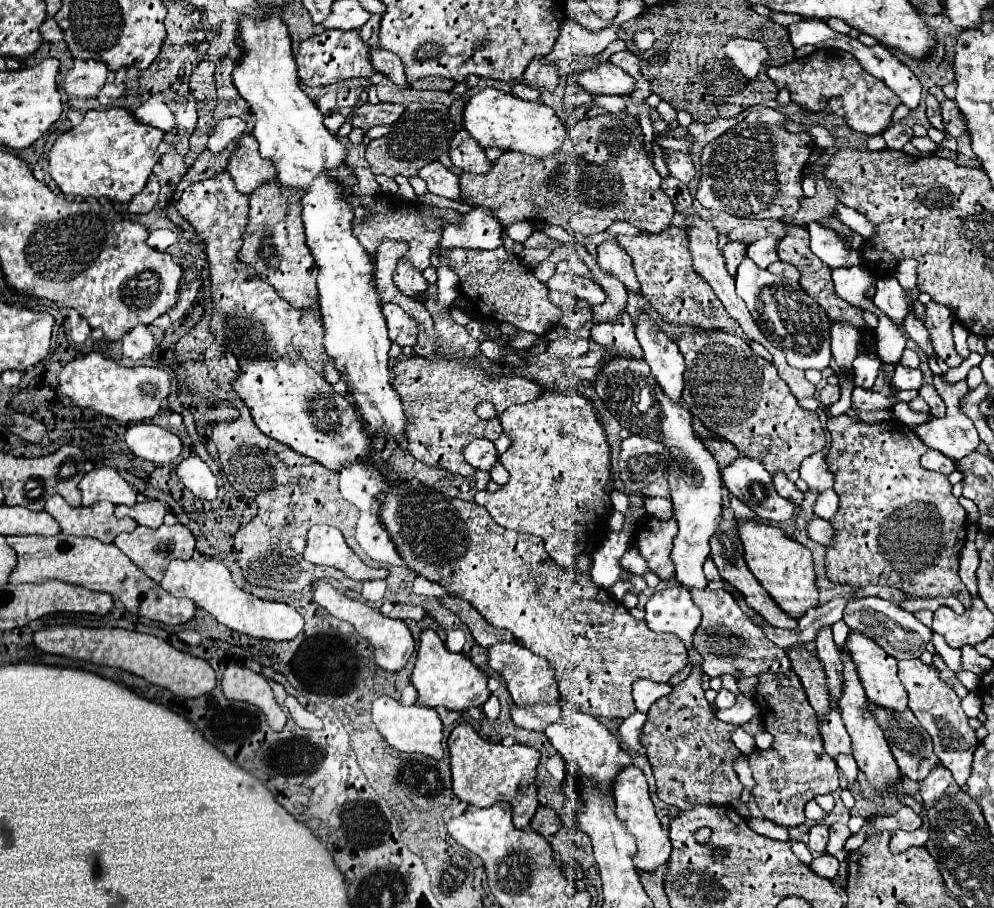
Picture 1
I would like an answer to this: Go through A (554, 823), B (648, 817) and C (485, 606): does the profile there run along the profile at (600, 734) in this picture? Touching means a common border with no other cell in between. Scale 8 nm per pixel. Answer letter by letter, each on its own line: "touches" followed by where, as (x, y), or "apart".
A: apart
B: touches (618, 775)
C: touches (576, 706)

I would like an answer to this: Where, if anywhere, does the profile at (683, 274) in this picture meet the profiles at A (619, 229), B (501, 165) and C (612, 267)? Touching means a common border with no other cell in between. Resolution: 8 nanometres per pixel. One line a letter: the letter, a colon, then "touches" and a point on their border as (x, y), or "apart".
A: touches (629, 236)
B: touches (656, 233)
C: touches (632, 265)

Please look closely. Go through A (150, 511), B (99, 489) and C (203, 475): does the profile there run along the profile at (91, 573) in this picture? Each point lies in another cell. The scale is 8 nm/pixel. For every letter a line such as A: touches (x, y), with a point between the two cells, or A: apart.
A: apart
B: apart
C: apart

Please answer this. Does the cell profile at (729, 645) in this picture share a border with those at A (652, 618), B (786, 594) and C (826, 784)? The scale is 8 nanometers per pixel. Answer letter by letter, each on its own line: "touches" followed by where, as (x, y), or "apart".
A: touches (700, 615)
B: apart
C: touches (774, 672)

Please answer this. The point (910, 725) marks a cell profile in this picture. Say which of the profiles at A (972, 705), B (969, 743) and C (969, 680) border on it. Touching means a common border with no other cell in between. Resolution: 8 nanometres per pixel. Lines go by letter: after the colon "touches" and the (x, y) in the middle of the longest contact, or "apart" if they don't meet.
A: apart
B: touches (927, 733)
C: apart

